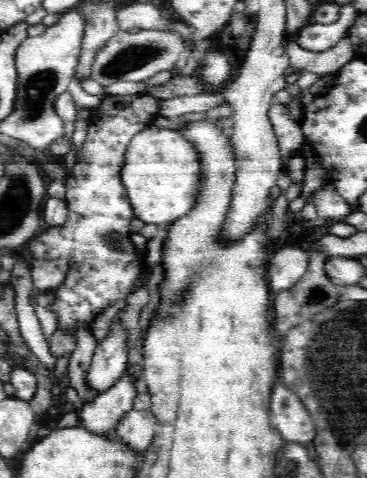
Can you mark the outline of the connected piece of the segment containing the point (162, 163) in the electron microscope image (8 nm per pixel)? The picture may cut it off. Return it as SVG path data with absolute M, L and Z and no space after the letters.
M159 125L147 127L135 135L122 169L122 181L128 190L134 215L145 224L164 225L189 215L199 205L207 179L198 143L185 132Z

